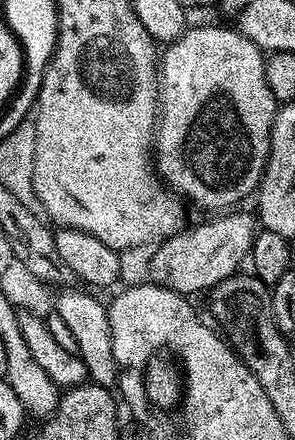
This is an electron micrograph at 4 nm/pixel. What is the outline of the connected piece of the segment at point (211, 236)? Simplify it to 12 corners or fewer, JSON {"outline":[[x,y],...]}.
{"outline":[[214,216],[164,238],[148,280],[204,294],[246,264],[259,222]]}

